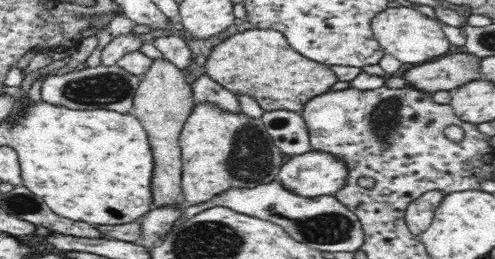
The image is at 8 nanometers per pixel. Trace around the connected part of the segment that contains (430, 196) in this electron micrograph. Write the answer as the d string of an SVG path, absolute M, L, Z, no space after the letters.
M430 191L408 205L404 218L412 235L418 238L425 230L428 230L435 215L435 208L444 197L442 191Z

